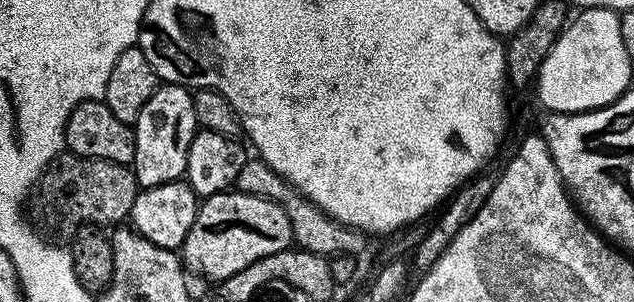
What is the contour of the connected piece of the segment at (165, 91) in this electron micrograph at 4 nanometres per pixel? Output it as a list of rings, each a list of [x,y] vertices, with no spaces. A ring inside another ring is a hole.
[[[164,83],[157,86],[150,101],[142,105],[142,113],[138,113],[138,121],[134,124],[136,133],[134,170],[136,182],[141,188],[174,183],[185,174],[190,141],[198,130],[192,97],[193,92],[187,86]]]

